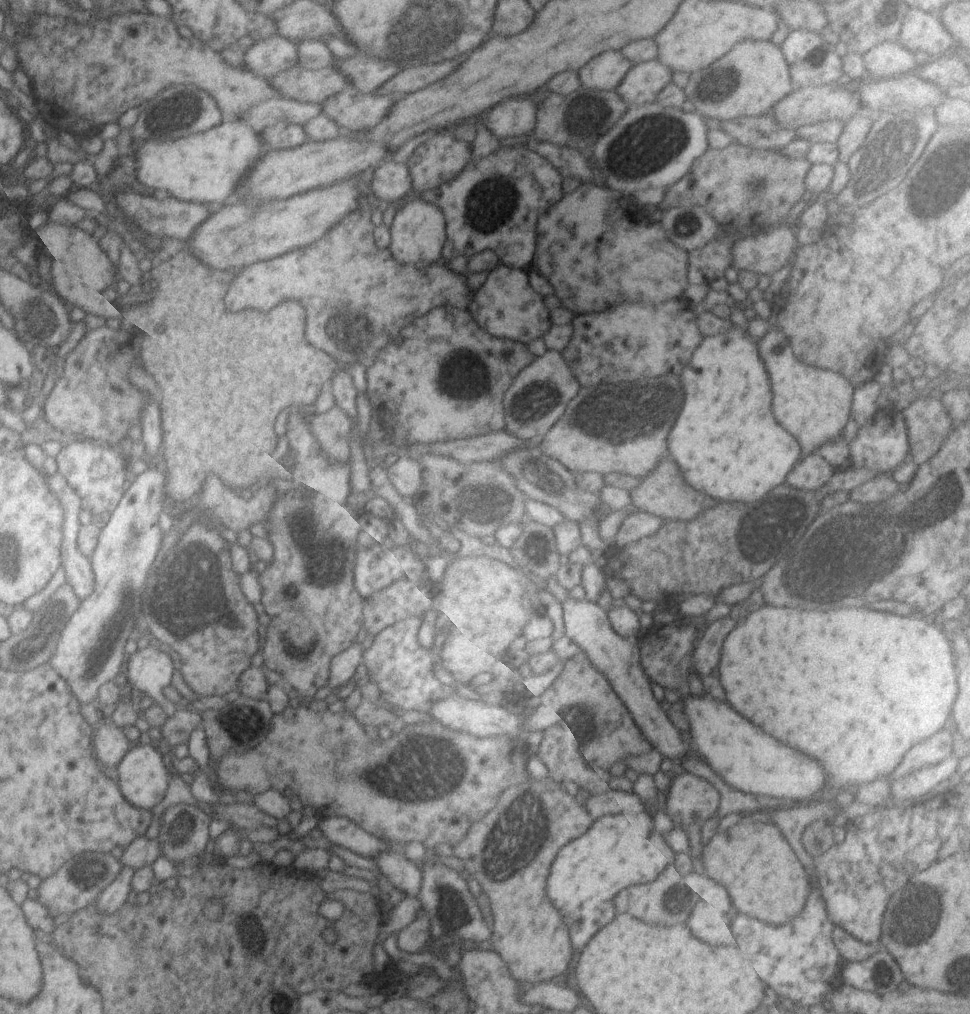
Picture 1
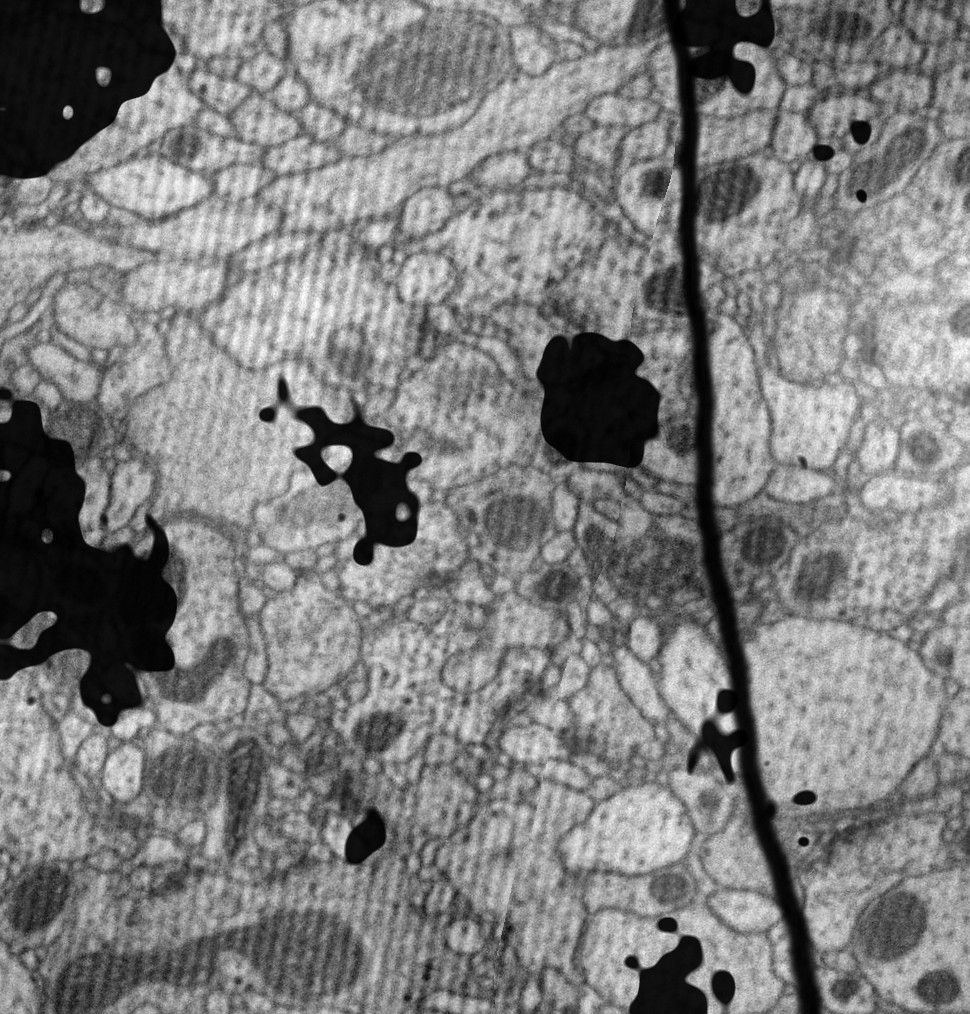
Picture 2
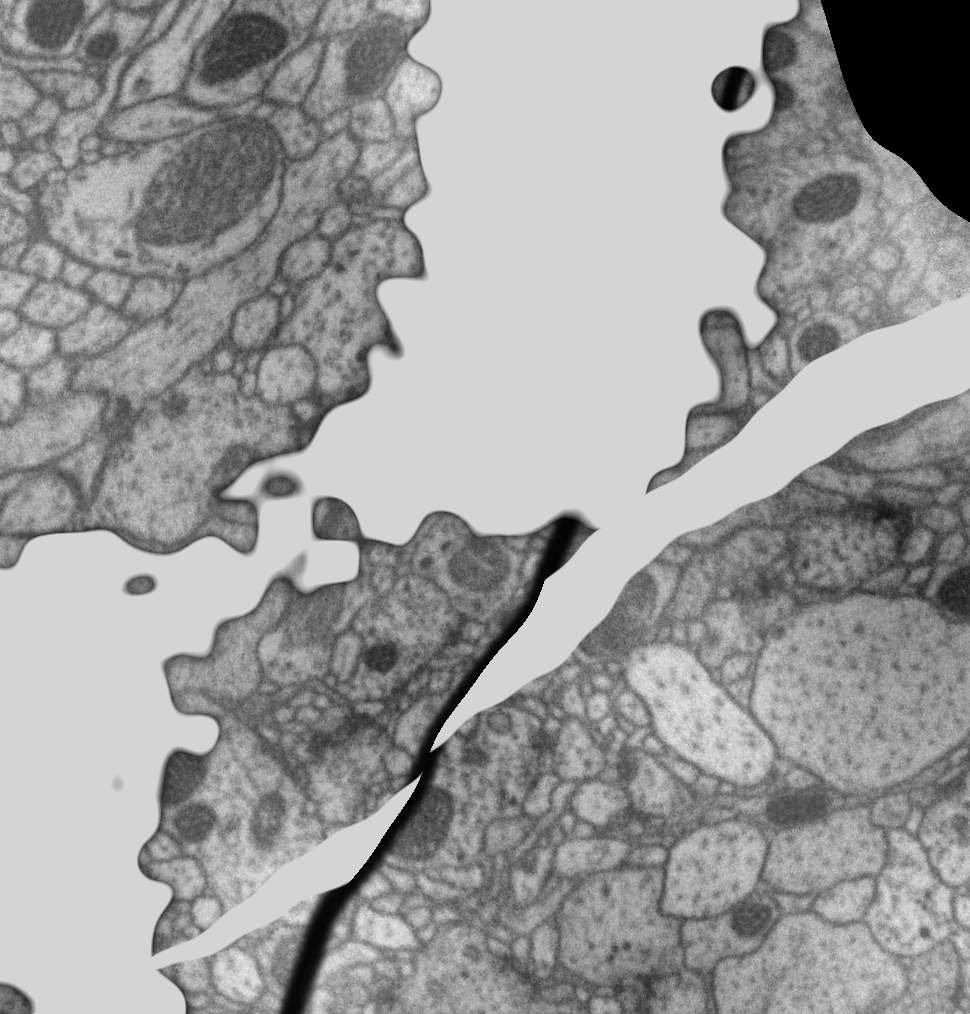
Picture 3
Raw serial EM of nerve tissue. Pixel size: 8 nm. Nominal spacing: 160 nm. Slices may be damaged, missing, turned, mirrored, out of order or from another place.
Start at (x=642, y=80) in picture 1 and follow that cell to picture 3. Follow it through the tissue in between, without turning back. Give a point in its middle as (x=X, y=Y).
(x=415, y=189)

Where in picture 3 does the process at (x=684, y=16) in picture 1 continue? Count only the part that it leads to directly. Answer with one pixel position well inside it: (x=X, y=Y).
(x=425, y=96)

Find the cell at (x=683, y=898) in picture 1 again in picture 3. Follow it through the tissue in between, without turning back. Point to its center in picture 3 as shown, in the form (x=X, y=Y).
(x=740, y=930)

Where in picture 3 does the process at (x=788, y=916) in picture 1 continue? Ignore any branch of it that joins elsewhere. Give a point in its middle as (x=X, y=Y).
(x=808, y=860)

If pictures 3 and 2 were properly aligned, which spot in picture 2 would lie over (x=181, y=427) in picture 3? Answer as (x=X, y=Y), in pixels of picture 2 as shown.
(x=304, y=287)

